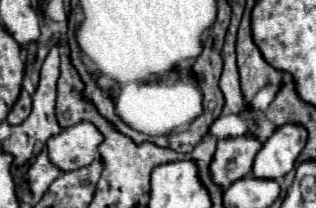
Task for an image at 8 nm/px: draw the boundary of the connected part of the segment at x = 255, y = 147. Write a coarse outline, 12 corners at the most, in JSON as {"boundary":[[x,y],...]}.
{"boundary":[[253,134],[223,138],[211,162],[227,188],[247,176],[261,150]]}

